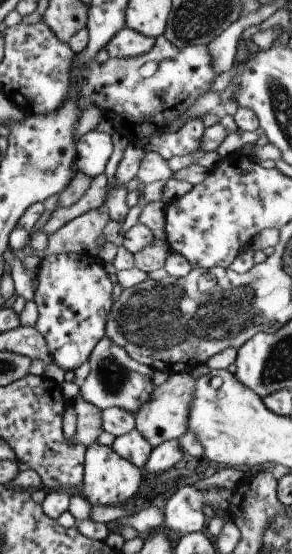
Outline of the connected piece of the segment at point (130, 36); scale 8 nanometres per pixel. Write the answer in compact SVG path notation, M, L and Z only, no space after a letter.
M125 27L109 40L106 50L111 58L135 58L147 54L153 48L155 41L156 39L153 37L139 34L139 32Z

